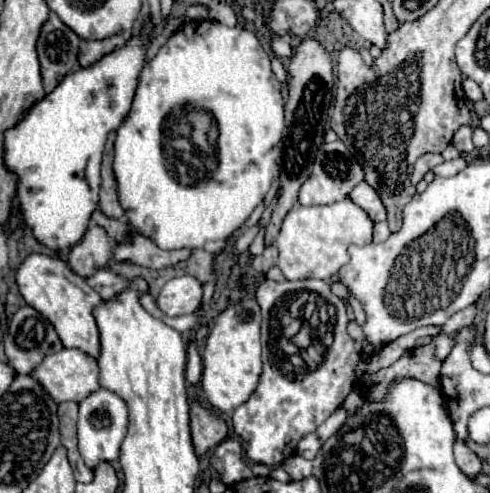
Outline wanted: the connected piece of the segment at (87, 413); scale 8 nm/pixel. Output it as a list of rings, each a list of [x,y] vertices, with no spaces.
[[[98,388],[96,392],[88,394],[80,402],[80,412],[78,412],[78,450],[86,462],[88,468],[94,468],[98,462],[106,460],[112,462],[118,458],[120,444],[126,436],[126,426],[128,426],[128,408],[122,398],[106,388]]]

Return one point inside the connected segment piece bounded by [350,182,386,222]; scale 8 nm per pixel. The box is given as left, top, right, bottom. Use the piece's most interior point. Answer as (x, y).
(364, 195)

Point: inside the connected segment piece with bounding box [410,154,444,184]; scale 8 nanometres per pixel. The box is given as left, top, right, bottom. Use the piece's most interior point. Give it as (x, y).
(428, 161)

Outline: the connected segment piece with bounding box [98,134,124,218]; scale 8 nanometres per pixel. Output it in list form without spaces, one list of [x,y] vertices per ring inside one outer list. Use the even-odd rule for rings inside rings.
[[[110,134],[108,142],[106,142],[106,150],[104,150],[104,158],[102,158],[102,188],[100,188],[100,202],[98,208],[110,216],[110,218],[122,218],[124,210],[118,204],[118,196],[116,196],[116,180],[114,180],[114,172],[112,172],[112,140],[114,136]]]

